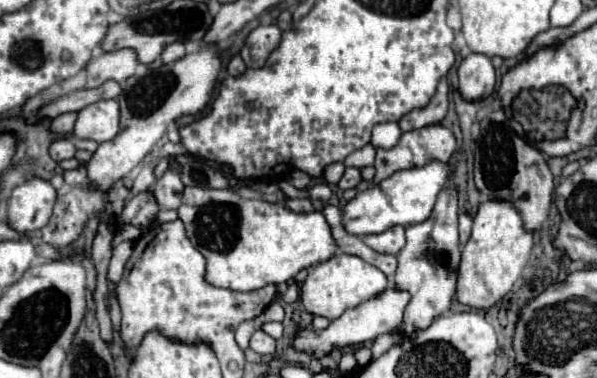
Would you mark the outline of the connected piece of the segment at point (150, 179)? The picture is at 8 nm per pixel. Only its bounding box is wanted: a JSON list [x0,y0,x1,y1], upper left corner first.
[131,167,155,195]

